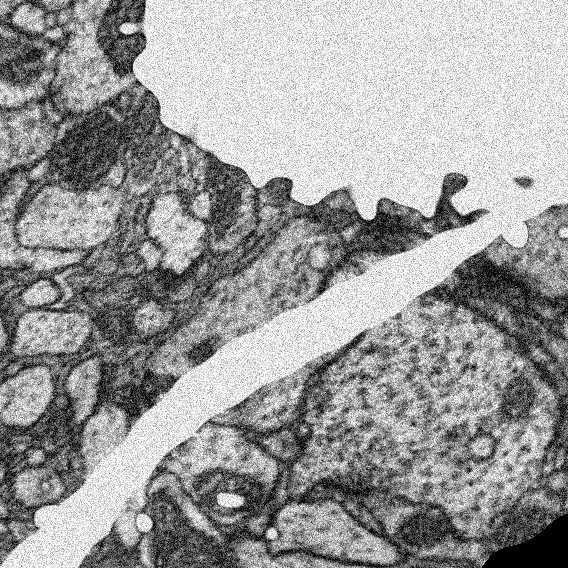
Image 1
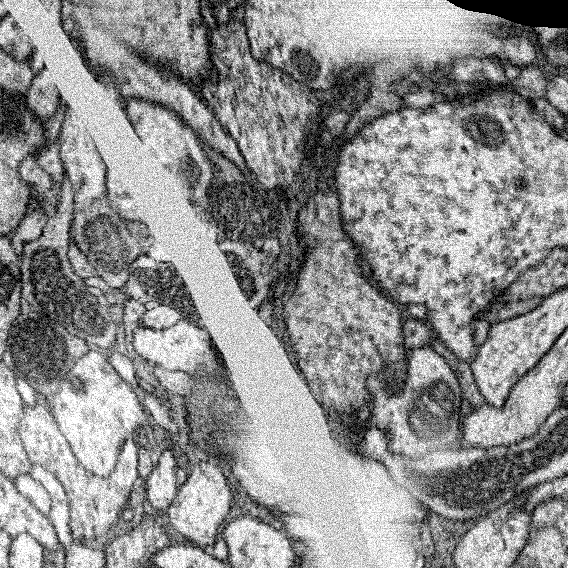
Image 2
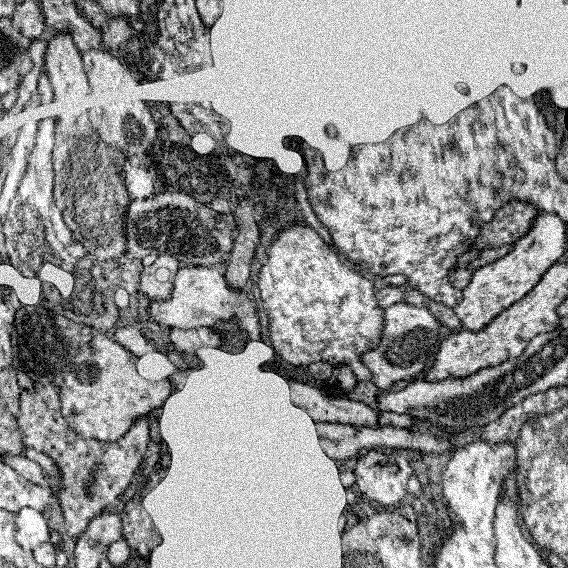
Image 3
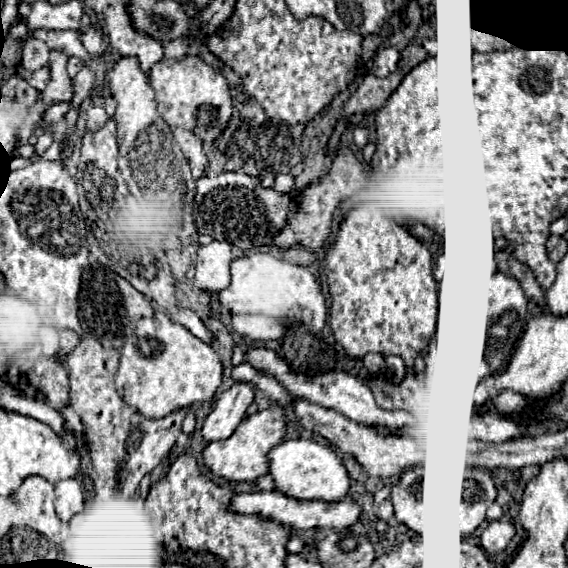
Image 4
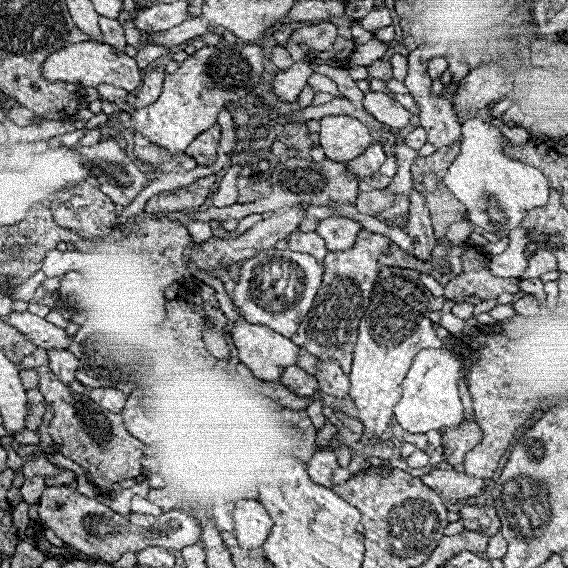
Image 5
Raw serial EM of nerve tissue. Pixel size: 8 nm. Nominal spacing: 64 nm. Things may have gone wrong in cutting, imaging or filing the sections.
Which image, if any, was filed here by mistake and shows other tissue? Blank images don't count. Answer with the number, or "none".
5

